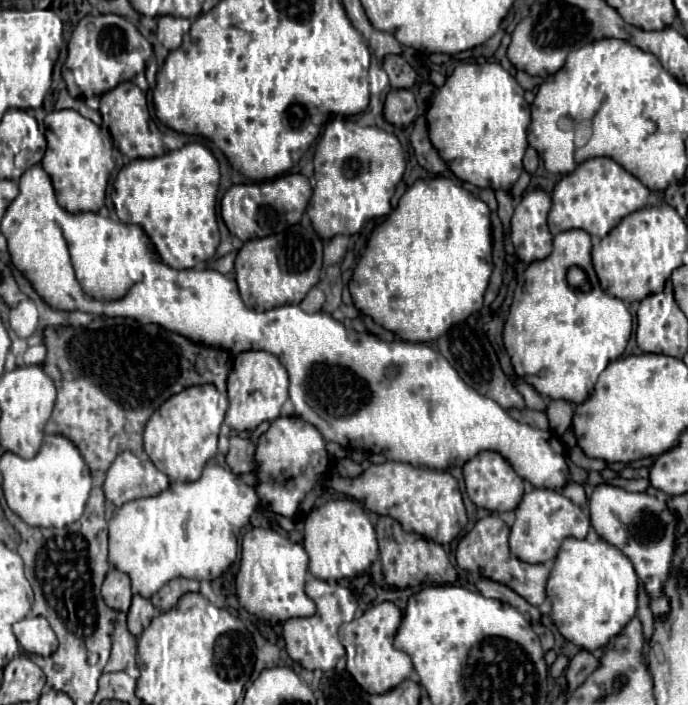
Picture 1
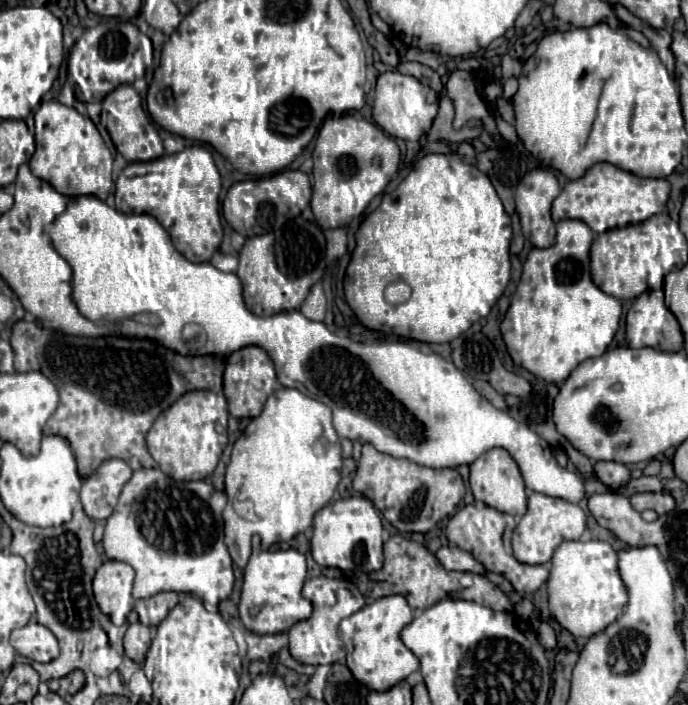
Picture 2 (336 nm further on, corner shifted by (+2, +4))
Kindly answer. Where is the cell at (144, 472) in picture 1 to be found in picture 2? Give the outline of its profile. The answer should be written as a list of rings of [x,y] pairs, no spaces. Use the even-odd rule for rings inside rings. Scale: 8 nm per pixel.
[[[108,459],[96,469],[92,477],[86,477],[80,489],[80,501],[84,513],[98,521],[108,519],[118,503],[122,487],[132,477],[132,469],[122,459]]]

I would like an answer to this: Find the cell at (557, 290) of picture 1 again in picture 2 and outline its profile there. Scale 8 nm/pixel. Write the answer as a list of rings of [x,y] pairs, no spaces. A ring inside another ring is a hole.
[[[558,221],[556,223],[558,237],[556,243],[548,249],[532,249],[528,253],[528,259],[524,263],[522,279],[518,283],[516,293],[512,295],[512,303],[504,315],[504,321],[500,329],[514,329],[514,335],[502,335],[504,343],[508,347],[508,353],[514,357],[518,355],[518,365],[528,369],[532,375],[548,381],[548,383],[560,383],[564,381],[576,365],[590,357],[600,357],[610,341],[614,339],[614,333],[618,331],[622,305],[612,295],[606,295],[600,291],[592,279],[590,279],[590,243],[592,243],[592,231],[584,221]]]

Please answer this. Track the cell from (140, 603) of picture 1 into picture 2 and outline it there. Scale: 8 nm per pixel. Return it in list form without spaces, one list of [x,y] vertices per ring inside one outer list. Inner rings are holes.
[[[140,621],[130,623],[126,635],[124,635],[124,649],[126,649],[126,657],[136,661],[136,663],[144,663],[146,659],[146,651],[150,647],[150,627],[142,625]]]

